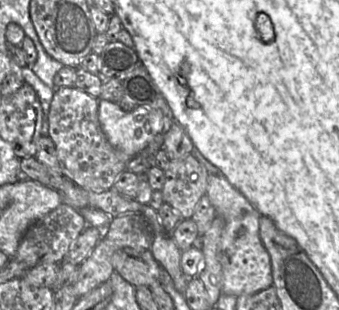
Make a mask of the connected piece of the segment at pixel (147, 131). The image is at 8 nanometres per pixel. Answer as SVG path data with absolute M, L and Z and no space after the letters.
M98 99L98 118L105 136L114 148L131 157L141 153L158 134L165 134L170 125L173 124L172 117L163 113L160 109L140 105L130 112L126 112L121 109L118 103Z

